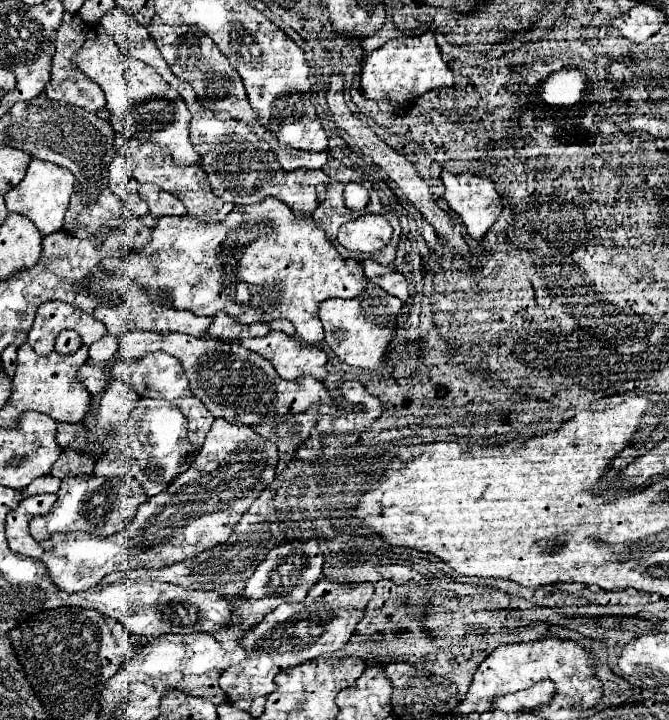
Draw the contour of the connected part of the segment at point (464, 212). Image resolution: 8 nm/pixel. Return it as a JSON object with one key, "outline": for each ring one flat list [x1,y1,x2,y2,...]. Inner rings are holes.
{"outline":[[443,169,441,179,443,179,443,185,445,185,445,201,461,217,463,225,467,227,467,233,473,239,479,241,487,233,487,229,493,225,493,221,497,219,497,215,503,209,501,197,495,191,495,183,489,177,475,175,471,171,467,171,467,173,451,173,447,169]]}

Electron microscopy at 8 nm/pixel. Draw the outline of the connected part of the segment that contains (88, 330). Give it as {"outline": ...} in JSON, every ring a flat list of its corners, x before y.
{"outline":[[49,301,39,307,27,343,38,355,49,355,53,352,57,335,63,329,77,331,83,345,91,345,105,335,103,323,99,323,95,317,63,301]]}

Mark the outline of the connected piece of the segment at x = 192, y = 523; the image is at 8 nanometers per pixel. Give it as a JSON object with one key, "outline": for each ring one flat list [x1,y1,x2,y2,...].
{"outline":[[215,419,191,467,177,475,167,491,161,491,139,505,137,517,131,521,127,531,107,539,77,531,69,535,53,535,47,543,37,543,29,535,29,519,49,513,57,497,33,495,23,499,17,509,7,515,9,549,19,555,39,559,47,567,51,581,65,593,85,591,109,573,137,567,161,569,227,541,243,513,249,511,259,493,273,481,277,463,279,451,275,443,257,435,249,425]]}

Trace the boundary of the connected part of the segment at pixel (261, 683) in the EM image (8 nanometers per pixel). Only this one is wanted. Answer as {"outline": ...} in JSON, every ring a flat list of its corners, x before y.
{"outline":[[321,579,301,603,285,603,267,613,261,623,243,631,239,645,245,649,245,659,227,671,221,671,219,687,231,701,255,699,275,691,275,675,315,659,323,653,339,651,355,633,355,625,363,619,363,611,375,595,373,583,339,583]]}

